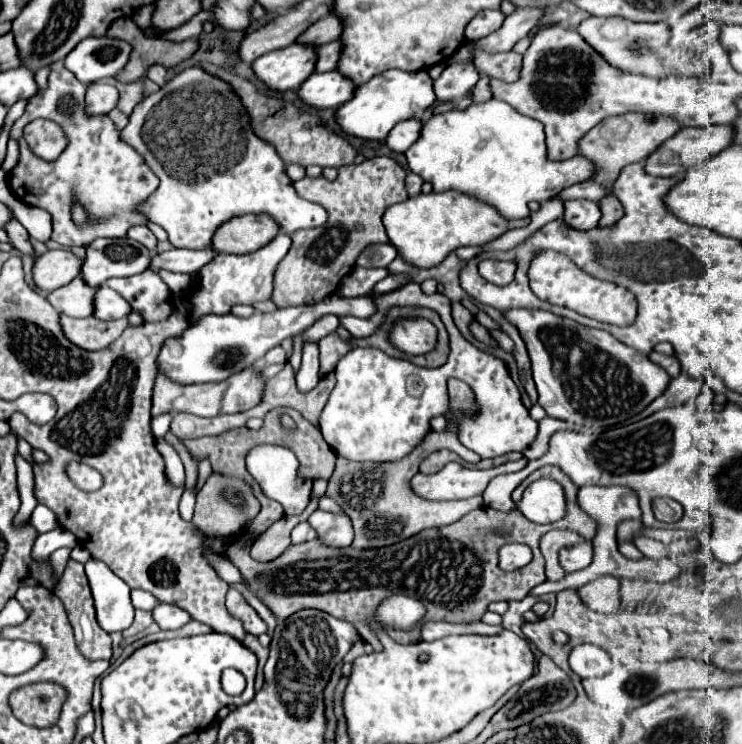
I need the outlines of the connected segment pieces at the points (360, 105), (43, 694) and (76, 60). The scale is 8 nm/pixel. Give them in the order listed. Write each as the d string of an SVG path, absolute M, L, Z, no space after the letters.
M391 70L371 78L367 84L355 88L353 98L341 104L335 112L335 120L339 128L347 136L355 136L361 140L385 140L391 128L403 120L417 118L419 112L423 114L435 102L433 80L429 78L427 70L423 72L403 72Z
M31 684L11 694L15 716L29 726L53 726L63 704L63 688L57 684Z
M109 36L85 38L63 60L63 66L75 74L81 84L91 84L115 76L129 60L131 46Z

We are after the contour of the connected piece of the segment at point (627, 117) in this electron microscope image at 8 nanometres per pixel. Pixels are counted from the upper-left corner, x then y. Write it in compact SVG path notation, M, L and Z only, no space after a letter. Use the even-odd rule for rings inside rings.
M623 114L623 116L609 116L601 120L595 128L591 128L581 140L579 140L579 156L585 156L595 164L595 174L591 176L593 182L601 184L607 190L607 196L613 194L613 184L619 178L619 172L633 162L641 162L655 150L663 140L671 138L681 126L671 118L653 118L653 122L645 122L643 114ZM629 124L629 128L627 128ZM629 130L629 132L627 132Z

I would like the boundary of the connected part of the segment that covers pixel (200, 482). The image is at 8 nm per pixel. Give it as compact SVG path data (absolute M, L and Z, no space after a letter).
M203 460L198 465L198 479L196 484L197 492L200 491L202 486L206 483L207 478L212 473L212 468L208 460Z

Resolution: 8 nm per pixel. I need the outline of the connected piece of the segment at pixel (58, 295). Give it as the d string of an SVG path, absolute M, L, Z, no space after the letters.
M81 276L71 280L69 284L53 290L47 294L47 302L59 312L73 318L87 318L91 316L91 296L97 288L87 288Z

